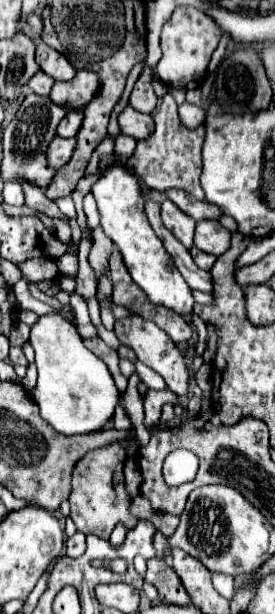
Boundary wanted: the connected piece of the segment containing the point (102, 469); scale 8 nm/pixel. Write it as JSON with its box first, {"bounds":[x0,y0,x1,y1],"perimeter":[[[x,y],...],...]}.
{"bounds":[71,444,139,538],"perimeter":[[[109,444],[101,450],[89,452],[79,459],[73,466],[73,496],[71,496],[71,520],[75,522],[77,530],[83,534],[95,534],[99,538],[109,538],[113,528],[121,522],[125,530],[135,528],[139,522],[131,512],[131,496],[125,488],[123,478],[123,462],[127,454],[121,444]]]}

